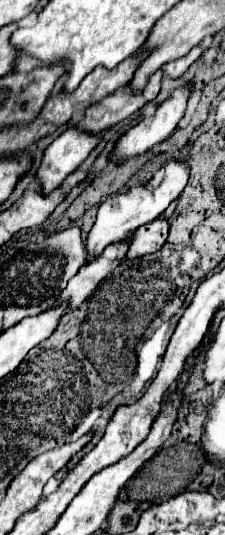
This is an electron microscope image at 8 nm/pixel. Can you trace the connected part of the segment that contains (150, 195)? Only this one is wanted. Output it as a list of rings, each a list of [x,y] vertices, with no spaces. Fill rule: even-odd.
[[[170,160],[168,164],[164,164],[146,186],[136,186],[126,194],[114,194],[110,196],[106,202],[100,204],[98,208],[98,218],[96,224],[92,226],[88,238],[86,238],[86,252],[90,258],[102,254],[102,250],[114,242],[122,242],[128,236],[132,236],[140,226],[156,220],[168,206],[172,200],[176,200],[180,196],[180,192],[184,190],[188,182],[188,164],[180,162],[180,160]]]

